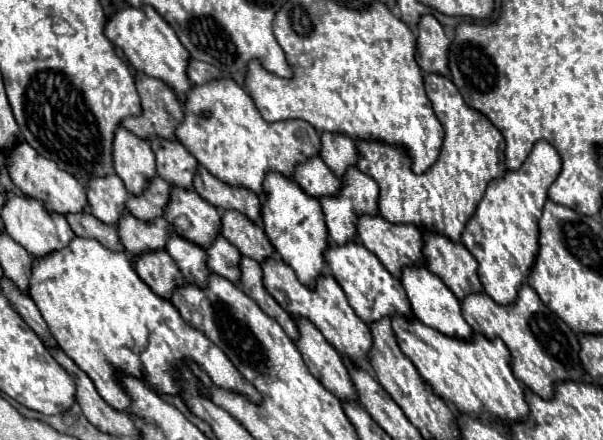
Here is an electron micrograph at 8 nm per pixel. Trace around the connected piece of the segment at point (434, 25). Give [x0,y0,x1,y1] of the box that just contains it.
[417,16,449,76]

